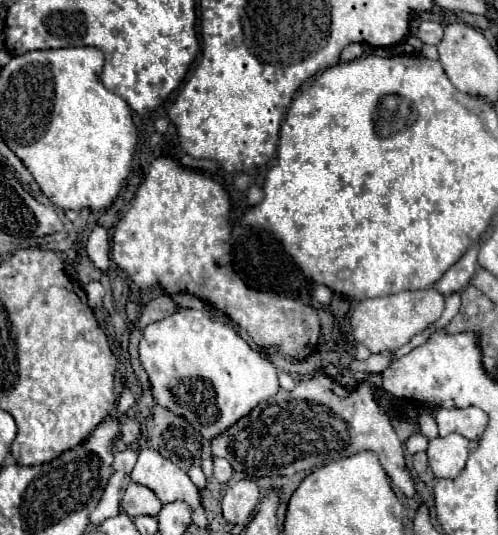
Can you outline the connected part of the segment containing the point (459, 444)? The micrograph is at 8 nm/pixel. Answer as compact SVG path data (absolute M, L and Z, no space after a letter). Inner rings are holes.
M452 433L448 437L436 437L430 441L428 447L428 461L436 477L456 479L466 465L468 459L468 439L464 439L458 433Z

